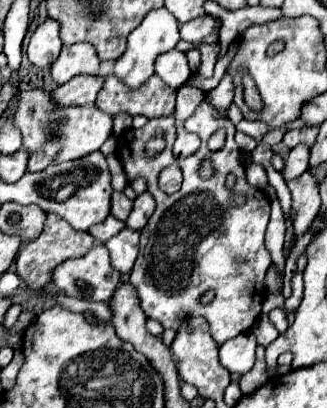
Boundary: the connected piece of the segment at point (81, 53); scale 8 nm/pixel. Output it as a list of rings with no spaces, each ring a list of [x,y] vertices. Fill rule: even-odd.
[[[77,43],[61,49],[61,55],[51,65],[51,75],[57,85],[77,77],[77,75],[97,75],[99,71],[99,57],[93,45]]]

